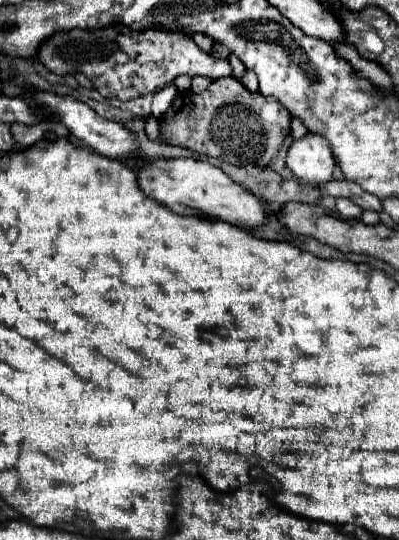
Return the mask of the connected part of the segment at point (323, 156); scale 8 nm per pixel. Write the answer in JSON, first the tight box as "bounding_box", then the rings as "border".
{"bounding_box":[287,134,335,188],"border":[[[307,134],[291,144],[287,152],[287,168],[299,178],[301,184],[319,188],[333,180],[335,158],[329,142],[323,136]]]}

